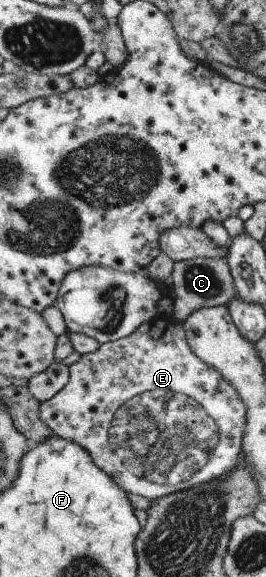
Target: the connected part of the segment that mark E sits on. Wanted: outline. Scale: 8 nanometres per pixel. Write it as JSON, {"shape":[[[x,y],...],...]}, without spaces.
{"shape":[[[158,315],[148,323],[140,325],[133,333],[117,341],[100,344],[94,353],[81,355],[68,366],[68,381],[58,393],[39,403],[38,417],[52,433],[64,441],[70,441],[87,452],[92,463],[126,494],[135,494],[148,501],[156,500],[198,485],[212,482],[231,473],[240,461],[240,443],[245,425],[245,408],[234,389],[218,374],[210,369],[188,348],[182,324],[176,324],[172,316]]]}

